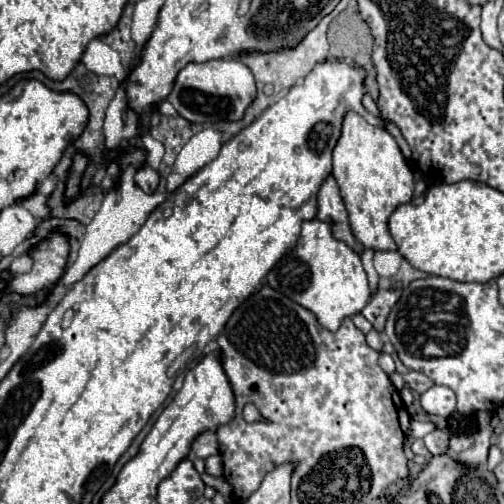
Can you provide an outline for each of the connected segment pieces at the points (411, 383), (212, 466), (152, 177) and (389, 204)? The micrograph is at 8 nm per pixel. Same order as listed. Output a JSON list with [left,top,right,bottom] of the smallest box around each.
[[405,370,433,394],[205,454,223,476],[135,164,159,194],[333,112,415,250]]

